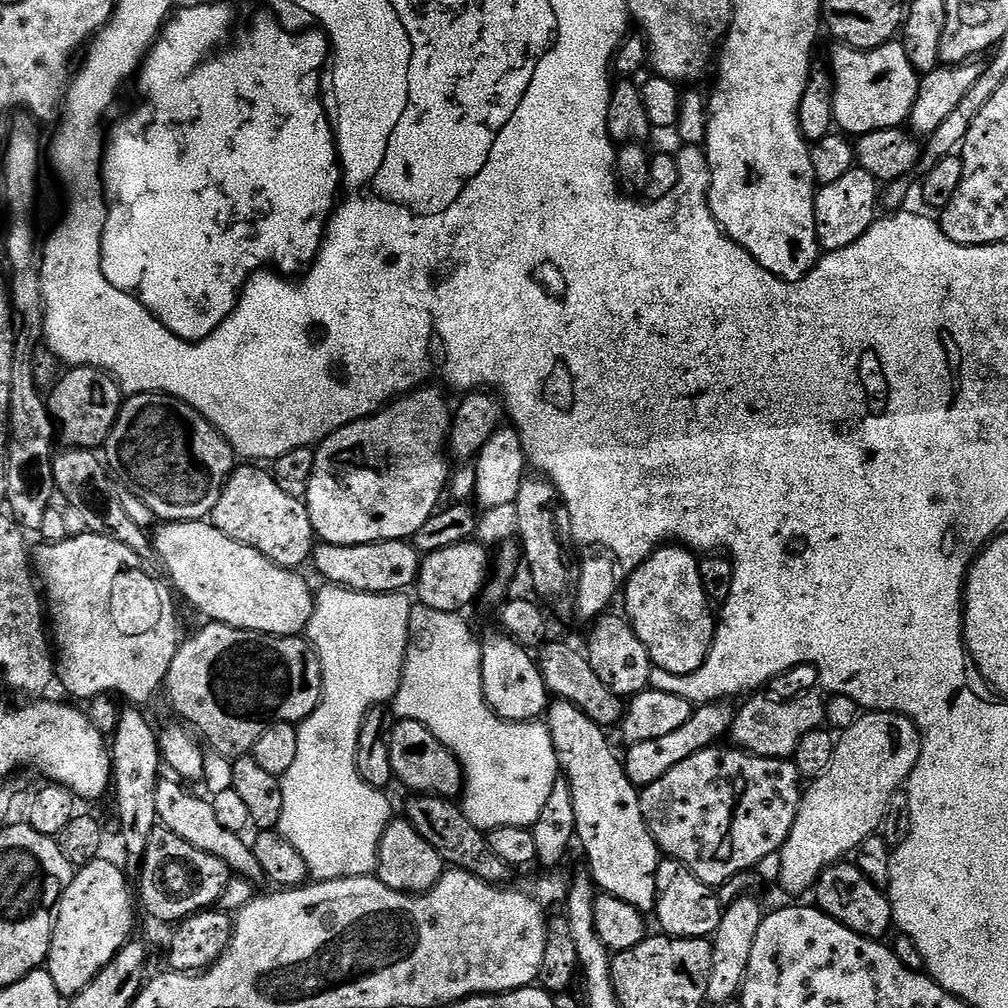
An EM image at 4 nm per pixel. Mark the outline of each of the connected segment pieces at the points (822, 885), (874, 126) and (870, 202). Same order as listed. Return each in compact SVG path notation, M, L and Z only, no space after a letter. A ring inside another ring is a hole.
M854 862L831 864L820 873L814 885L816 892L815 907L834 918L842 926L854 930L859 936L867 936L869 940L883 941L888 931L893 931L892 903L888 900L885 889L879 888Z
M889 42L870 50L836 46L830 71L834 124L841 133L859 138L874 130L899 128L912 113L920 76L910 66L903 43Z
M854 167L850 174L838 178L838 182L823 185L817 191L814 218L816 219L816 236L820 240L820 247L825 253L837 252L862 238L866 230L876 223L878 213L878 181L866 170Z

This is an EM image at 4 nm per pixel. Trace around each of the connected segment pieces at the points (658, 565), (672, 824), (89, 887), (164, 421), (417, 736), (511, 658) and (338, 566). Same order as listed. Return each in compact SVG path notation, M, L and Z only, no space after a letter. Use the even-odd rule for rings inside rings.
M661 546L646 562L631 569L629 576L628 585L622 588L623 611L638 638L642 638L653 665L675 676L694 674L706 662L718 623L717 617L712 617L713 605L702 586L697 553L683 546Z
M724 746L703 748L698 754L686 758L686 762L678 762L678 766L674 766L674 770L670 770L667 774L662 774L662 778L658 778L658 782L646 786L640 794L642 814L646 818L650 834L656 839L656 844L659 846L661 853L665 857L682 862L699 880L713 886L723 886L728 880L732 880L741 872L755 869L757 867L755 864L762 863L767 856L775 857L780 849L783 848L786 838L794 826L794 818L798 814L802 799L802 777L793 761L786 758L778 760L764 759L761 756L749 756L747 752L735 746L720 747Z
M101 858L79 869L73 875L70 886L60 896L59 905L54 913L52 945L48 951L46 969L64 998L74 997L84 987L90 985L91 980L114 959L133 935L132 900L134 904L134 892L133 889L132 892L128 889L128 881L130 880L125 869L119 863L118 865L111 864L107 858Z
M162 392L132 394L121 403L107 448L106 463L115 479L146 502L153 517L164 522L211 517L225 482L238 464L226 438L205 416Z
M397 719L388 733L388 749L390 750L390 766L393 777L401 780L412 794L426 796L442 796L456 798L461 795L464 783L464 772L460 764L454 758L434 734L426 726L422 726L413 720Z
M499 634L483 641L480 649L482 690L489 706L504 720L536 722L545 715L550 703L550 693L540 673L537 657L529 649L516 643L511 636Z
M380 540L376 544L354 546L317 543L310 564L320 571L321 581L329 585L340 585L356 592L403 593L417 583L421 561L422 554L416 549L415 543L408 540Z

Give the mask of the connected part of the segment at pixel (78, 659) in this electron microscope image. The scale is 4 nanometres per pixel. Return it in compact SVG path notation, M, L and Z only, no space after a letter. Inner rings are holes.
M84 530L69 535L62 542L40 542L37 545L30 560L46 597L46 616L54 637L54 672L58 684L80 700L100 696L103 692L117 692L122 699L128 700L124 702L129 705L144 706L156 691L164 688L170 662L174 662L178 647L173 589L163 579L155 580L144 569L147 568L145 561L134 554L130 546L122 546L122 542L113 536L99 536L97 532Z

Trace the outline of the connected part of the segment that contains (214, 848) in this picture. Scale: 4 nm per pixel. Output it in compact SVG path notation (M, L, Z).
M161 779L160 785L156 787L156 819L165 828L169 828L178 838L190 842L198 850L206 854L214 854L228 867L229 873L237 877L260 882L264 880L262 866L258 866L258 858L254 858L249 841L238 832L226 830L218 822L218 814L212 809L211 803L192 792L187 792L185 785L179 779Z

